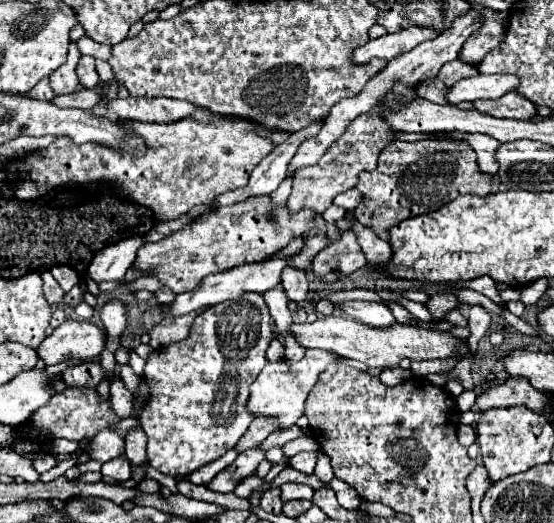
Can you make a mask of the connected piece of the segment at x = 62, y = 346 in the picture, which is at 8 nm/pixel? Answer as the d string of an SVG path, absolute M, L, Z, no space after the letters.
M66 320L36 350L46 364L60 364L70 358L94 358L106 344L106 332L90 320Z

